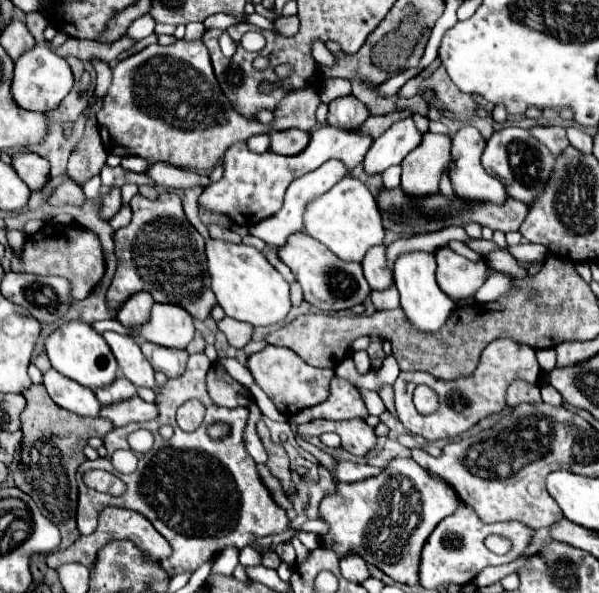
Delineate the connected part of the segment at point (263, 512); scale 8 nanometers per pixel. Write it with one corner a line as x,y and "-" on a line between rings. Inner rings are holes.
190,355
188,367
184,375
176,379
168,379
166,385
160,389
156,397
156,405
160,409
160,417
156,421
148,423
132,423
118,427
110,431
104,437
104,447
108,449
108,455
104,459
96,459
90,463
82,463
76,481
78,481
78,531
82,535
90,535
98,527
98,515
104,507
124,507
130,511
142,513
154,529
172,545
172,557
164,559
164,571
174,577
178,573
194,573
202,563
214,559
220,551
226,547
236,547
238,551
246,545
254,543
260,537
278,535
284,531
290,531
290,519
286,511
274,503
270,491
262,483
254,459
248,455
244,447
244,429
248,421
248,409
244,407
218,407
210,401
206,391
206,373
212,367
208,357
202,355
-
198,399
206,407
204,423
198,431
186,433
176,425
176,409
188,401
-
214,421
226,421
230,423
230,433
222,441
212,441
206,435
206,427
-
162,425
172,425
174,435
170,439
162,439
158,429
-
136,429
150,429
156,437
154,449
148,453
140,453
138,457
138,469
130,475
118,475
118,471
112,467
112,453
118,449
130,449
126,437
128,433
-
88,469
104,469
114,475
118,475
126,483
126,493
120,497
112,497
108,493
100,493
96,489
90,489
82,483
82,475

